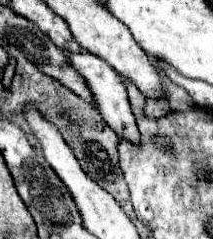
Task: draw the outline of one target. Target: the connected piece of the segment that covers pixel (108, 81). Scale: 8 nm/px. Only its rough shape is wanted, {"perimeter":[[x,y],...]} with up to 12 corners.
{"perimeter":[[88,53],[68,63],[92,91],[94,107],[124,139],[138,143],[130,113],[120,113],[120,75]]}

